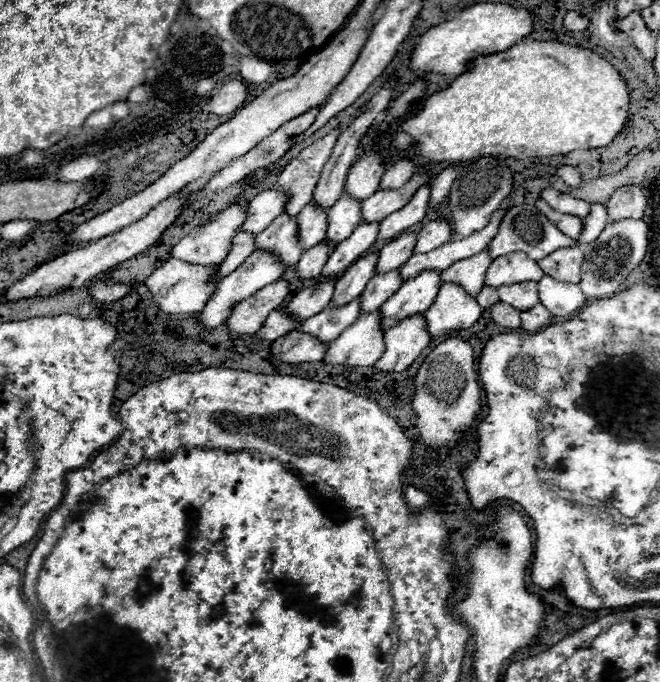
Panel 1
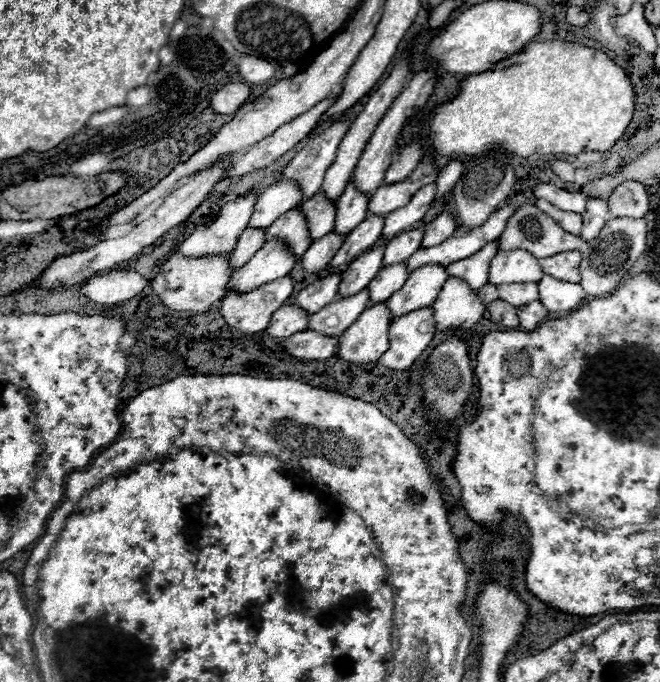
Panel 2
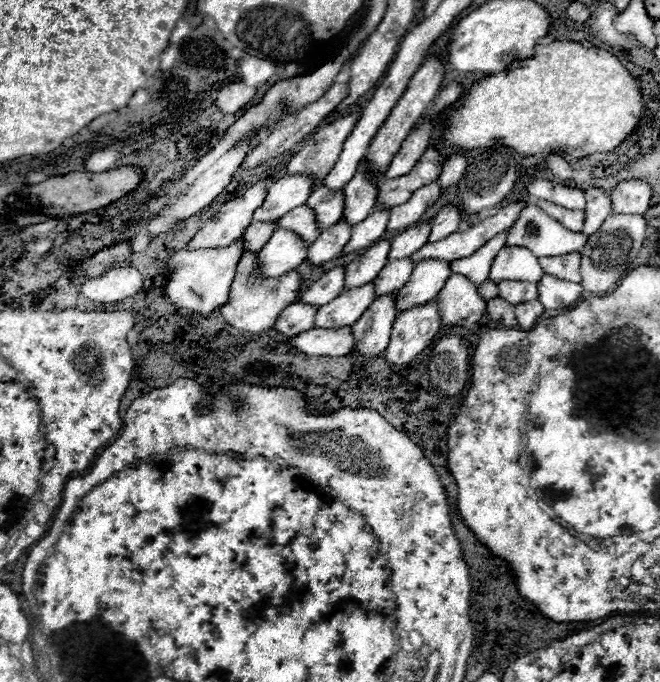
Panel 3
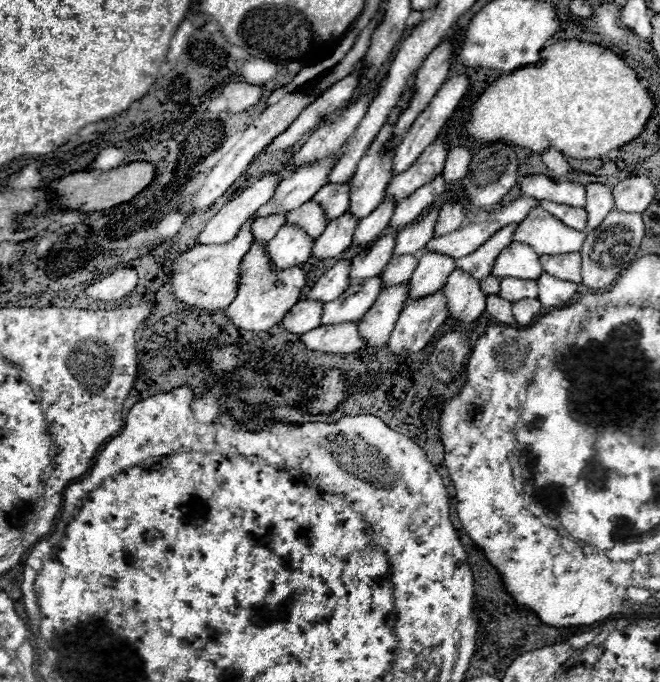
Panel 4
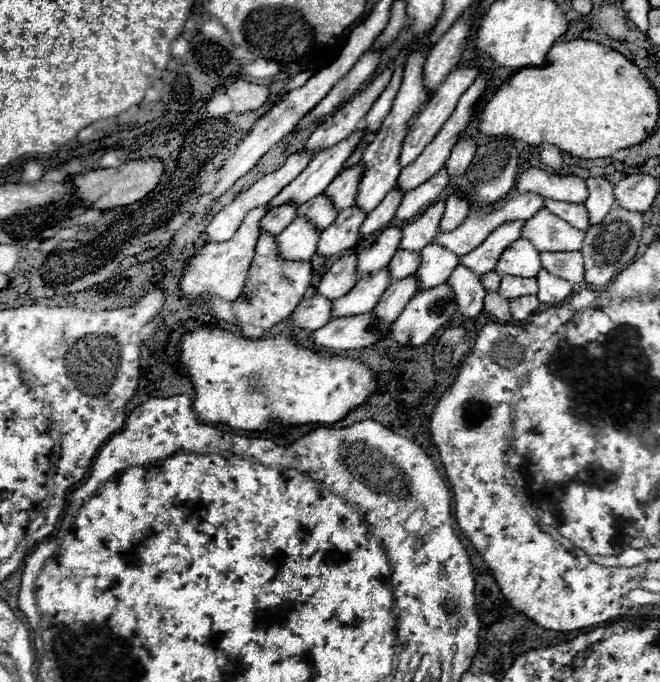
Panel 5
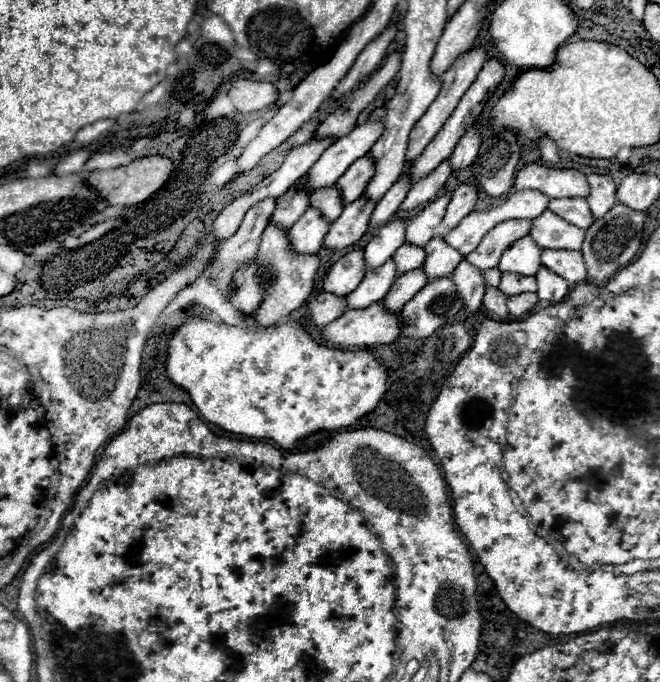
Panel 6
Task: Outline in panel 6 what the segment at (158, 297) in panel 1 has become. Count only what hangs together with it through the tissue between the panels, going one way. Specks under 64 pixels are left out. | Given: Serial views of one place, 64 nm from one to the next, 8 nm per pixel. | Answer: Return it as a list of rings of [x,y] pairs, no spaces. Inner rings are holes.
[[[276,198],[254,204],[254,208],[250,208],[250,212],[246,212],[238,232],[230,240],[224,240],[218,246],[216,262],[210,266],[208,276],[218,280],[222,292],[230,290],[232,274],[256,256],[260,238],[262,238],[266,226],[270,224],[270,216],[272,216],[274,208],[276,208]]]

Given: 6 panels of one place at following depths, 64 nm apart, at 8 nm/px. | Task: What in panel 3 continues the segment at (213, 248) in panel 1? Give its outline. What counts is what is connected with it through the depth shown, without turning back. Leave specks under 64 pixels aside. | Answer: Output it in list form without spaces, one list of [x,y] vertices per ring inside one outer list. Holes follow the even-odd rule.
[[[260,180],[252,188],[248,188],[240,198],[226,202],[220,212],[212,220],[208,220],[204,228],[198,230],[198,234],[188,244],[188,250],[230,246],[250,226],[252,214],[266,200],[266,194],[268,188]]]

